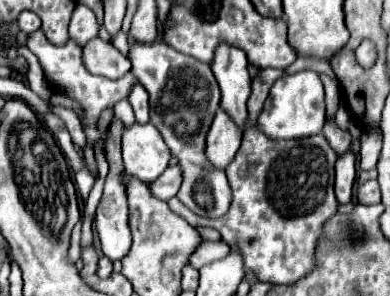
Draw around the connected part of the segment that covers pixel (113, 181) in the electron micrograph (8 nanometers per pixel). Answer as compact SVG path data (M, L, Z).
M115 120L113 124L113 136L107 140L105 152L107 152L107 160L109 160L109 174L107 174L107 182L105 182L105 190L103 190L103 198L99 202L97 208L97 234L101 240L101 250L103 254L111 260L123 260L123 256L129 252L131 246L131 232L129 232L129 224L127 224L127 194L125 194L125 186L123 186L123 162L121 162L121 138L123 133L123 122Z

